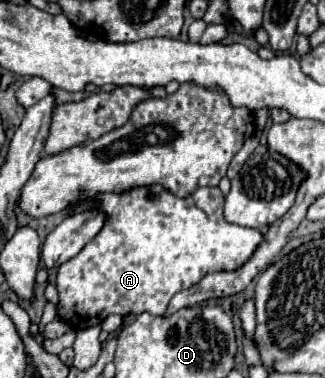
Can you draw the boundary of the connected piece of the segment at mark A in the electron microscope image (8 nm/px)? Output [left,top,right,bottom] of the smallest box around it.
[58,185,262,331]

